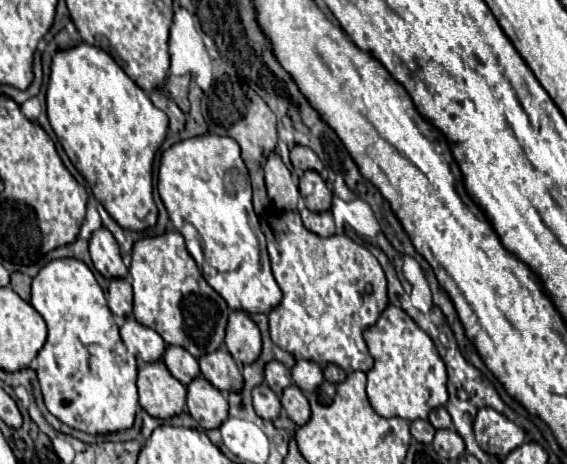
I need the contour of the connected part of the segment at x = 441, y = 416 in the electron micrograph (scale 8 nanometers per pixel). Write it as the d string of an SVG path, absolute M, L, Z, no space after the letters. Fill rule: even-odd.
M444 406L434 408L434 410L428 414L428 420L432 422L432 426L434 426L434 428L452 428L450 414L446 412L446 408L444 408Z

